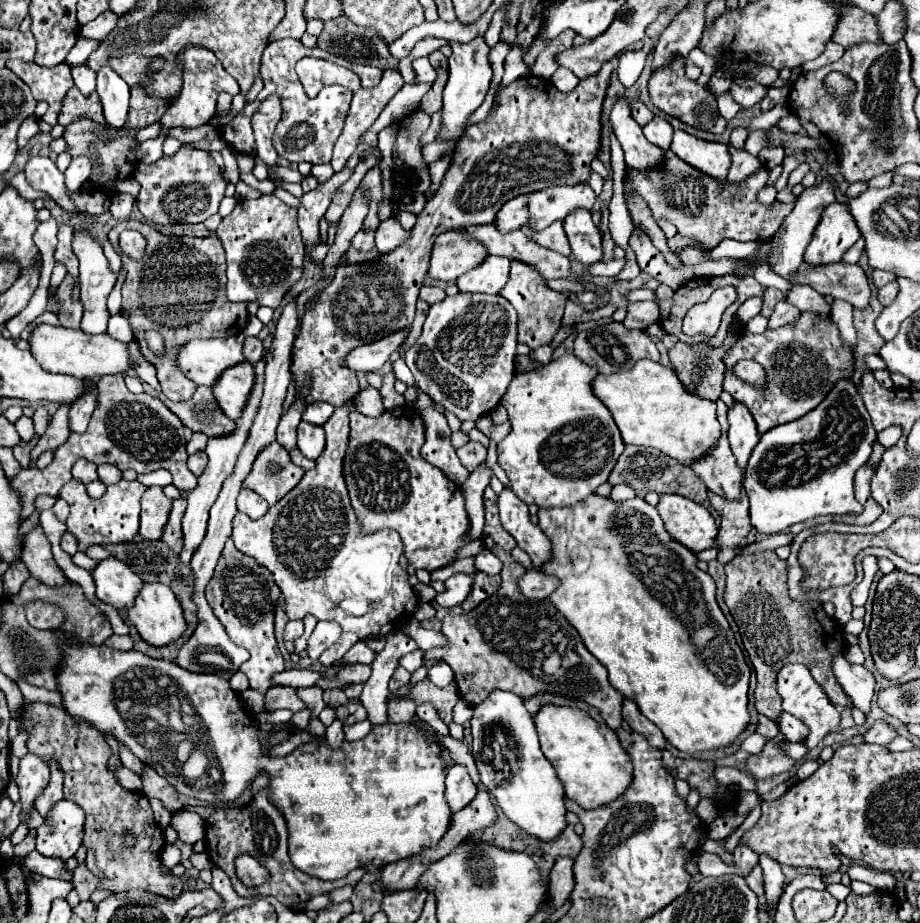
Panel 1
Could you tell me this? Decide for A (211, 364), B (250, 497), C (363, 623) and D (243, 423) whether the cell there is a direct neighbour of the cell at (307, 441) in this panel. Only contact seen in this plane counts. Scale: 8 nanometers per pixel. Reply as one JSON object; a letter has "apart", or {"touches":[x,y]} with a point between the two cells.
{"A":"apart","B":"apart","C":{"touches":[324,442]},"D":"apart"}

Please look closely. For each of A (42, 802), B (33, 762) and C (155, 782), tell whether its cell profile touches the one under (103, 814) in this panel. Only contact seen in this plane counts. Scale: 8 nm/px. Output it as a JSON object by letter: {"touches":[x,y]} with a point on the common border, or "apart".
{"A":{"touches":[63,773]},"B":{"touches":[39,755]},"C":{"touches":[144,794]}}

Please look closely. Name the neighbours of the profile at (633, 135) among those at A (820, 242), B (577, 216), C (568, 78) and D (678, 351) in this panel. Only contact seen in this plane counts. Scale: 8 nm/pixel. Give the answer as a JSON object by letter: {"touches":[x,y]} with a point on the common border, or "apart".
{"A":"apart","B":"apart","C":"apart","D":"apart"}

